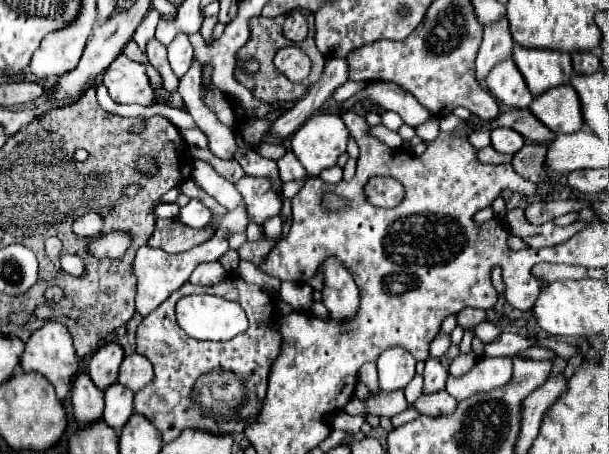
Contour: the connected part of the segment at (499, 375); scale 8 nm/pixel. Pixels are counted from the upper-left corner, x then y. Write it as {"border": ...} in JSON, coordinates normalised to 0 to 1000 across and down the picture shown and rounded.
{"border":[[[788,789],[778,811],[759,833],[736,828],[732,863],[745,872],[752,885],[785,868],[805,863],[811,855],[824,855],[841,833],[841,789]]]}

